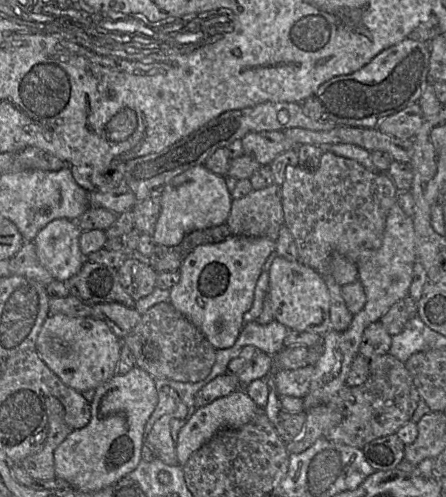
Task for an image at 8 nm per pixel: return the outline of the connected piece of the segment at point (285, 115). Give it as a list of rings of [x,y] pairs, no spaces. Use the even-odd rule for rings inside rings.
[[[305,101],[265,102],[241,109],[229,110],[212,119],[199,129],[179,139],[159,152],[132,158],[121,162],[124,166],[124,178],[129,190],[137,201],[143,201],[153,195],[160,195],[164,186],[175,176],[206,160],[218,149],[240,143],[240,140],[252,132],[283,131],[288,128],[304,128],[313,131],[328,131],[338,127],[334,121],[317,121],[305,111]]]

